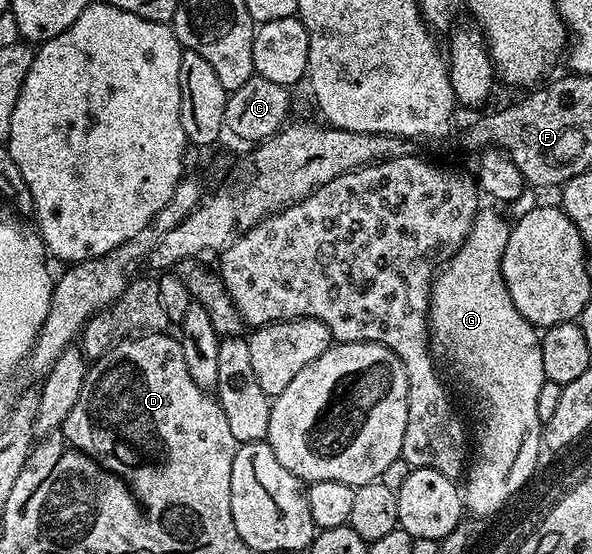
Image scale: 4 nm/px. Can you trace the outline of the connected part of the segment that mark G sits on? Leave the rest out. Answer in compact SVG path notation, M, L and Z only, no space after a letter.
M481 208L479 212L477 212L476 217L472 221L472 229L468 232L468 237L462 243L462 247L452 256L451 261L449 261L447 265L443 266L443 268L441 268L439 272L437 272L432 282L432 288L430 290L430 300L428 303L428 312L426 314L428 319L428 327L430 330L431 348L435 350L435 352L439 354L439 356L441 353L441 355L444 356L446 360L448 360L449 367L452 368L453 371L456 372L458 376L460 376L461 383L464 384L465 387L468 388L469 391L472 392L474 396L476 396L476 433L474 429L475 448L471 450L470 460L467 462L467 465L466 465L466 476L463 478L463 481L462 481L462 500L464 503L464 508L465 510L467 510L469 514L473 513L471 514L471 516L476 519L479 519L478 517L494 516L495 513L498 512L499 509L502 508L503 505L506 504L507 501L510 500L511 497L514 496L515 493L518 492L519 489L522 488L523 485L526 484L527 481L531 479L532 476L535 475L536 464L538 464L540 461L540 453L542 454L542 423L538 419L538 395L542 392L542 387L544 386L544 382L545 382L544 372L542 371L542 347L540 346L541 334L538 332L537 326L531 325L531 323L529 323L527 319L525 319L524 316L520 314L520 312L518 311L518 307L514 307L514 299L510 299L510 291L506 287L506 283L504 282L504 277L500 274L500 272L502 271L502 255L506 251L506 243L508 242L509 228L510 228L509 222L507 223L504 222L503 219L500 218L499 215L496 214L494 210Z

